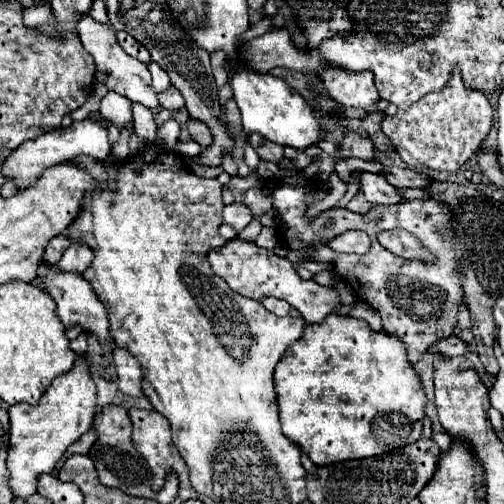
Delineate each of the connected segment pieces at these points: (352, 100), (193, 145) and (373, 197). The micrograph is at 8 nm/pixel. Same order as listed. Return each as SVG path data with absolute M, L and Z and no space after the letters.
M324 69L320 73L326 93L346 107L374 107L380 101L378 89L374 85L374 75L370 71L352 72L342 69Z
M179 141L178 145L176 146L175 152L179 153L180 155L194 157L200 154L201 147L195 141L189 141L187 143Z
M364 171L360 177L362 183L362 191L366 195L366 199L370 203L398 203L398 199L402 201L402 197L396 193L396 189L378 173L368 173Z

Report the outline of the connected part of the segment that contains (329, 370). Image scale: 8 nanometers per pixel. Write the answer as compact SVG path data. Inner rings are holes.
M330 313L322 323L306 325L302 337L290 345L290 353L274 371L284 435L296 441L318 467L388 453L418 441L426 417L426 393L420 375L406 359L404 343L396 335L374 331L362 319Z

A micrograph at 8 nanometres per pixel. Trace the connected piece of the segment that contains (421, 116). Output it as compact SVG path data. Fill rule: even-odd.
M454 71L452 79L442 91L426 95L424 99L414 103L408 111L398 111L394 117L384 117L382 131L396 145L396 153L406 165L428 165L428 167L452 173L452 171L458 171L468 159L472 159L480 151L484 137L490 131L490 125L492 125L492 107L486 95L480 91L468 91L460 79L460 73Z

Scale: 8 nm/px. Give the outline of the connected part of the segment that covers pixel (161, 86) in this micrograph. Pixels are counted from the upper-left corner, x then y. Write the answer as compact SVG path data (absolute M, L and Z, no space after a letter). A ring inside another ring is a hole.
M150 63L148 69L150 69L150 73L152 73L152 87L156 89L156 93L166 91L166 89L170 87L170 79L168 79L166 71L164 71L158 63Z

